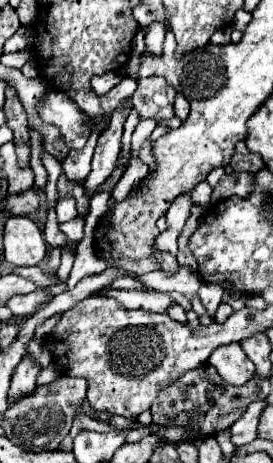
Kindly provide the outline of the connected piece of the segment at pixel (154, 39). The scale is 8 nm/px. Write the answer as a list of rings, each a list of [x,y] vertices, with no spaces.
[[[151,22],[147,26],[147,34],[145,34],[145,52],[143,54],[151,54],[151,56],[161,56],[163,54],[163,40],[165,40],[165,24],[161,22]]]

